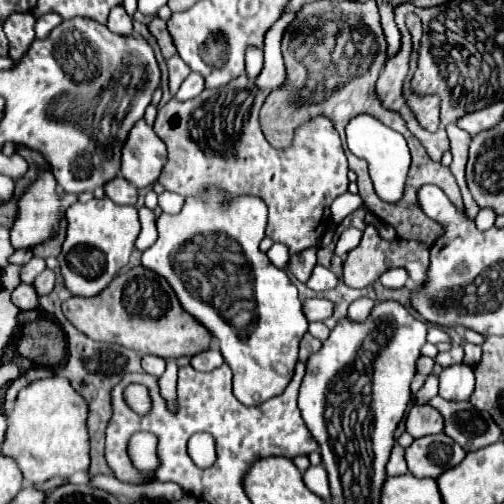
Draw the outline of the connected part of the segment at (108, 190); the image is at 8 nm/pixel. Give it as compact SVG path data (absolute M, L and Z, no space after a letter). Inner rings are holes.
M123 176L109 180L103 186L103 190L105 190L105 196L111 198L115 204L135 204L137 202L137 188L133 188L133 184L129 184Z

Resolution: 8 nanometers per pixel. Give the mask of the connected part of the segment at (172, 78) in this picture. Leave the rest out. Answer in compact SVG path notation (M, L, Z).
M173 56L167 60L167 68L169 68L169 92L175 94L177 88L181 86L181 82L187 78L187 74L191 72L189 66L185 66L185 62L179 56Z

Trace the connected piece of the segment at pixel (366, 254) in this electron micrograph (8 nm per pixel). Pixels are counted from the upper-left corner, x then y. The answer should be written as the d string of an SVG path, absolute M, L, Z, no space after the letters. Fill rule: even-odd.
M365 228L363 238L357 248L353 248L345 262L343 262L343 282L349 288L365 288L373 284L385 270L389 268L405 268L413 283L421 288L425 283L425 268L428 268L430 246L425 243L414 240L393 240L387 242L383 240L375 228Z

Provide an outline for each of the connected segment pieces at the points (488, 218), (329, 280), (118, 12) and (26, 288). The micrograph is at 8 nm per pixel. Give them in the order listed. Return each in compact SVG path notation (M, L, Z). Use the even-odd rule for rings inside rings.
M481 210L481 212L477 214L477 218L475 218L477 230L489 230L489 228L493 226L493 222L495 222L495 214L489 212L489 210Z
M315 266L313 274L311 274L309 282L307 282L307 286L309 286L311 290L315 290L315 292L331 290L331 288L335 288L337 284L339 284L339 278L337 278L329 268L325 268L325 266Z
M115 6L115 8L111 10L107 28L109 28L113 34L121 34L121 36L129 36L129 34L133 34L131 18L125 14L123 6Z
M19 284L11 292L11 300L15 300L15 306L19 310L33 310L33 308L37 308L37 294L35 294L33 286L29 286L29 284Z

